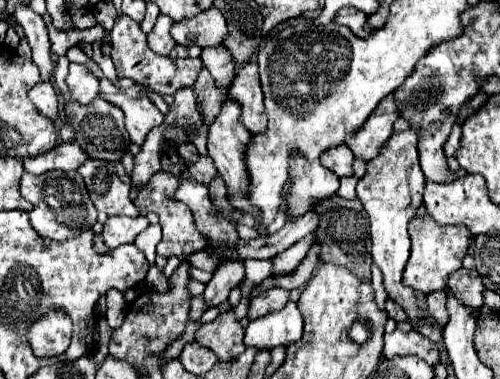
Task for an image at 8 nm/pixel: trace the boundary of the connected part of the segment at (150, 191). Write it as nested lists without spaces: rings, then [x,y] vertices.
[[[153,174],[153,178],[149,180],[149,184],[137,194],[137,198],[133,200],[133,204],[137,208],[145,208],[147,212],[153,212],[159,216],[159,224],[163,228],[163,238],[161,242],[157,244],[157,254],[163,256],[163,258],[171,258],[171,256],[189,256],[193,252],[199,252],[207,246],[207,238],[203,238],[197,230],[195,230],[195,222],[193,222],[193,216],[191,216],[191,210],[183,204],[183,202],[177,202],[177,200],[171,200],[169,194],[173,194],[175,190],[179,188],[179,178],[171,176],[171,174]]]

